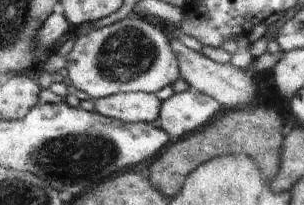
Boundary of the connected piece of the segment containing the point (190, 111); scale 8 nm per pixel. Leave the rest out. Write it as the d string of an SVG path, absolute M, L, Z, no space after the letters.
M190 88L164 102L155 125L176 142L205 128L223 109L216 99Z

